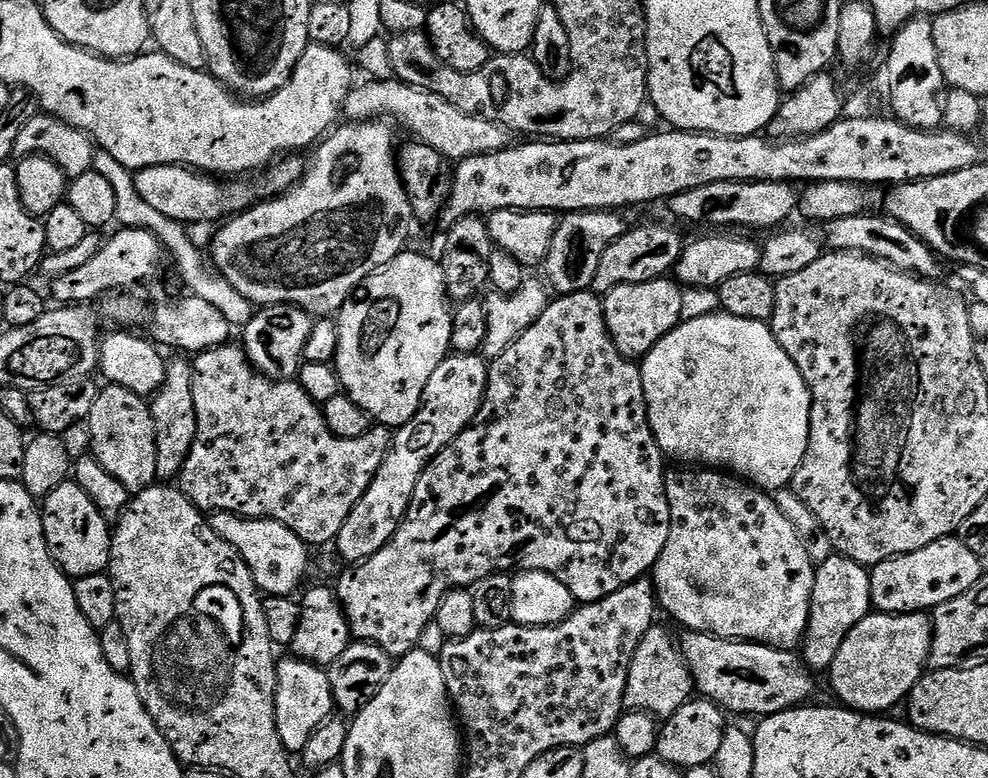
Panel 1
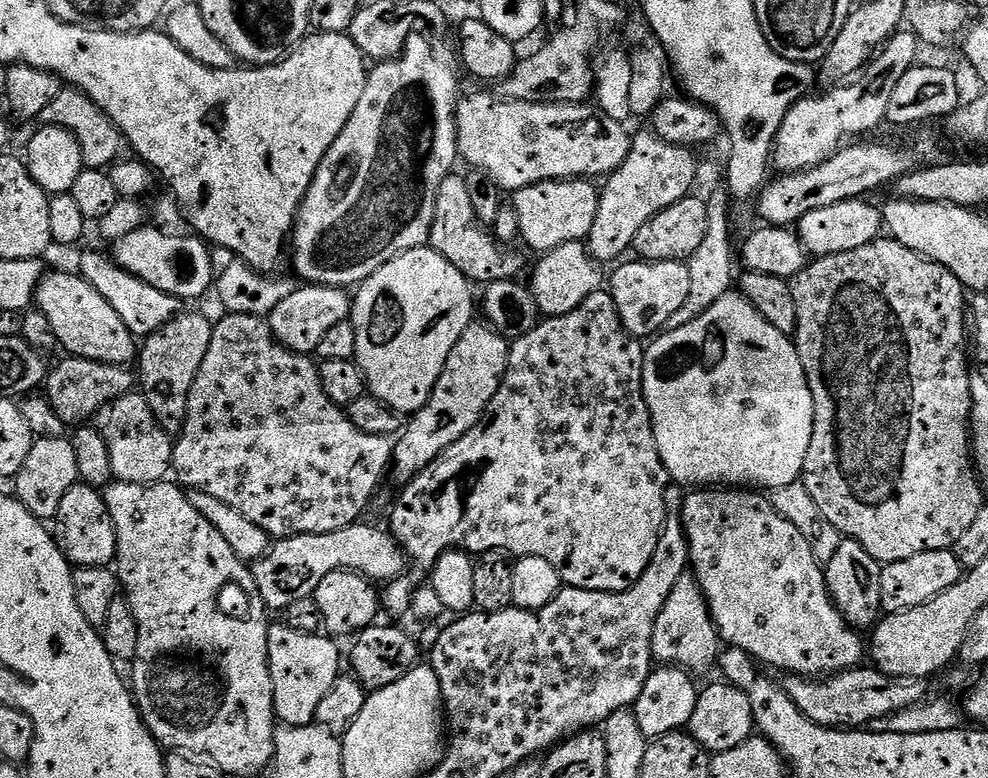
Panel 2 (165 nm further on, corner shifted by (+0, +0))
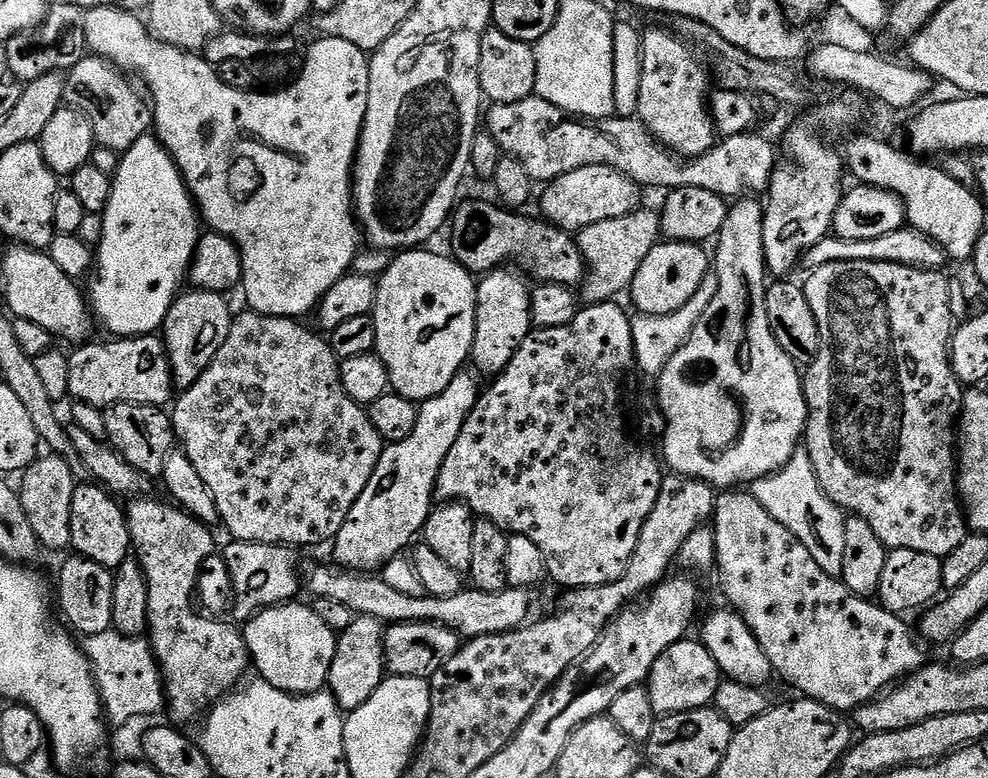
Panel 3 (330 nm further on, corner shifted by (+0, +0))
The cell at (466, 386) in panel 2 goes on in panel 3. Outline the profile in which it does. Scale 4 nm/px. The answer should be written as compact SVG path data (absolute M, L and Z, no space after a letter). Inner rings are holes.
M505 266L481 275L476 286L476 321L470 360L473 365L476 363L475 371L485 372L488 378L495 378L505 372L518 346L522 346L534 328L532 288L519 271L511 272L510 269L511 267Z

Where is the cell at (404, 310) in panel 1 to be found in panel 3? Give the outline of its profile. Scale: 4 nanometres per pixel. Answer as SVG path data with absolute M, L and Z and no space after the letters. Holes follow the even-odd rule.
M404 250L393 259L392 265L378 276L376 280L376 305L370 313L376 331L375 353L382 358L382 362L388 371L388 382L391 391L413 402L423 402L442 394L450 386L450 382L469 363L474 342L474 322L476 321L476 286L477 281L473 273L464 269L451 255L439 256L436 252L422 252L426 250Z

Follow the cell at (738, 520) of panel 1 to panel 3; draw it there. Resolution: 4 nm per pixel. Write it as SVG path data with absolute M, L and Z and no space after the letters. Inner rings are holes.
M721 491L716 497L716 510L712 513L710 527L716 543L715 571L720 572L720 588L724 591L725 598L728 599L725 600L727 607L739 614L746 622L746 626L750 626L754 638L758 638L758 646L762 646L762 650L766 650L766 658L770 658L773 673L777 677L781 676L786 683L793 684L800 691L797 693L801 697L822 702L826 706L835 708L837 712L852 714L855 713L857 708L860 708L866 702L875 700L877 696L903 680L904 677L911 676L913 672L917 672L919 668L924 667L926 657L924 657L923 650L920 649L921 641L913 629L913 633L908 629L908 624L904 621L907 619L901 618L897 613L887 612L879 602L854 595L845 586L843 580L826 574L826 570L822 570L822 566L818 566L818 562L814 562L810 550L806 550L806 546L802 546L802 542L798 542L798 538L794 538L794 534L790 534L790 530L786 530L786 526L782 526L782 522L778 522L778 518L771 516L766 510L766 506L762 506L762 502L758 502L752 497L751 491Z

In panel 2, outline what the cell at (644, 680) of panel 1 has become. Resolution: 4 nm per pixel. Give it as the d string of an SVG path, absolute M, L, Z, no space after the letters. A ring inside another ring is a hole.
M686 574L678 578L678 582L674 582L674 590L670 590L670 598L666 598L666 606L662 606L662 614L658 614L654 622L653 661L660 666L683 668L693 677L701 678L700 676L706 675L712 667L717 667L721 651L720 632L712 621L696 577Z

